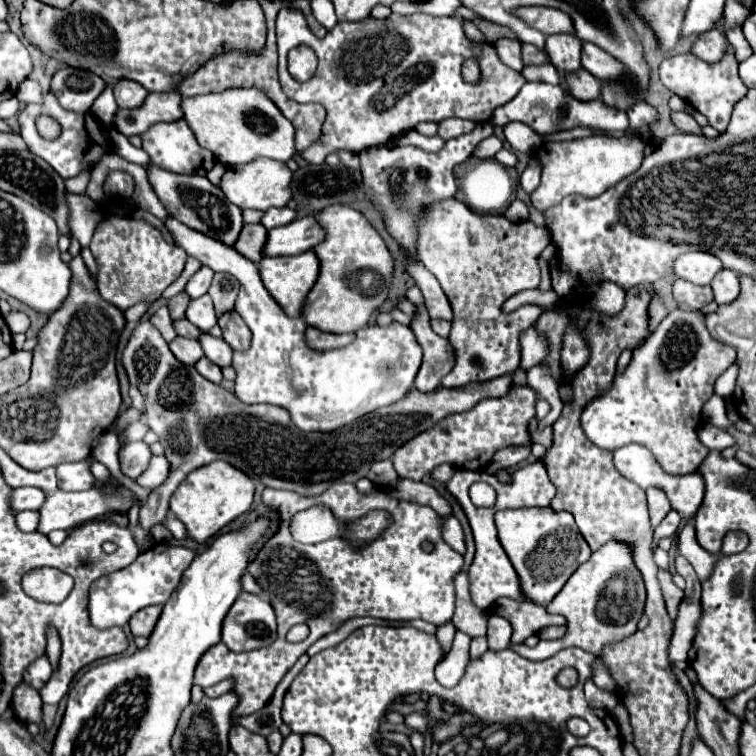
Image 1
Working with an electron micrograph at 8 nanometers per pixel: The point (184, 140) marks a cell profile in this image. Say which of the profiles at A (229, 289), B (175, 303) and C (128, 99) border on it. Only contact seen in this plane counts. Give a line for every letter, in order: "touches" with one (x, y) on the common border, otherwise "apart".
A: apart
B: apart
C: apart

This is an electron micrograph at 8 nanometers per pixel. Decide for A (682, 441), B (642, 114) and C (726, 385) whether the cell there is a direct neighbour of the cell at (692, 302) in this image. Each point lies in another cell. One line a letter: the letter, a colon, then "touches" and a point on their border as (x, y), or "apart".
A: touches (690, 308)
B: apart
C: apart

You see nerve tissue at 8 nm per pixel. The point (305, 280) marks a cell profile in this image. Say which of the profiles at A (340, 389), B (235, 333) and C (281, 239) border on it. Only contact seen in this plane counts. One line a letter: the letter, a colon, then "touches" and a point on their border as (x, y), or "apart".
A: touches (272, 296)
B: apart
C: touches (288, 255)

